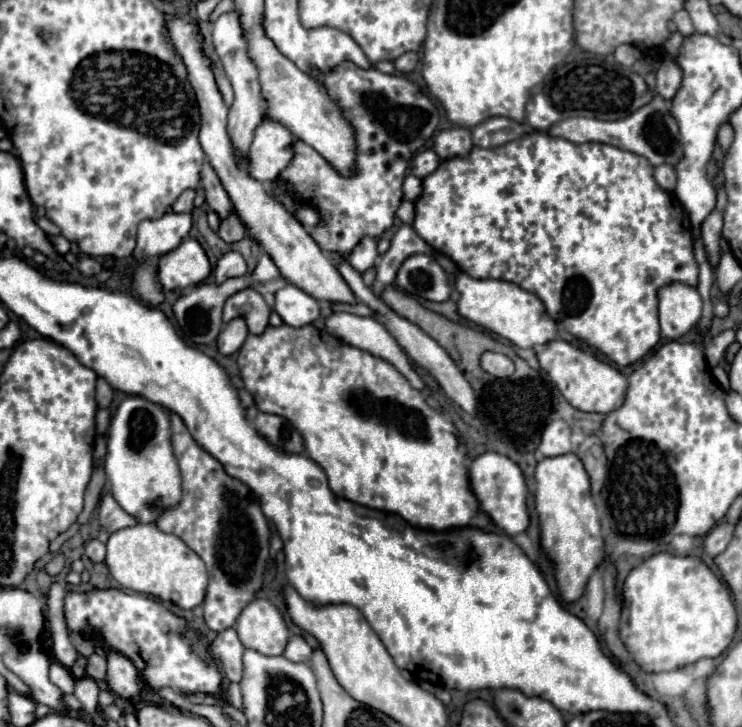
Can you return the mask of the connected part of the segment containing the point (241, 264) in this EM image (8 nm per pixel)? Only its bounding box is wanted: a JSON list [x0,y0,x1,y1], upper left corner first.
[214,252,248,284]

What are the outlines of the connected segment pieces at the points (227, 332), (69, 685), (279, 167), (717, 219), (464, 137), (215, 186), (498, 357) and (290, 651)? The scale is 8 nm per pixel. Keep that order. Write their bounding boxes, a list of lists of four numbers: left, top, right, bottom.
[[218,318,248,354],[50,662,74,694],[248,120,294,182],[702,188,726,266],[432,128,472,160],[200,162,232,220],[482,352,514,378],[284,636,312,662]]

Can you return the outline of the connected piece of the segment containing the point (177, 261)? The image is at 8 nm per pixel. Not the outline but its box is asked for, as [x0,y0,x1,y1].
[158,238,210,290]

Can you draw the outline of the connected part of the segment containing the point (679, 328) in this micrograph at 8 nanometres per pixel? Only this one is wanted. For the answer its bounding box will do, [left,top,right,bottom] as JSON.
[660,282,702,340]

